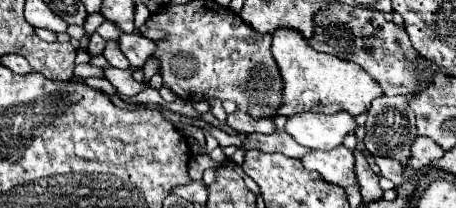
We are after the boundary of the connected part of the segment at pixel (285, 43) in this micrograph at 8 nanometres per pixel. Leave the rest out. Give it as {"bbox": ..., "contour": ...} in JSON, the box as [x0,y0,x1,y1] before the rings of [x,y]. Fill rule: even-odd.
{"bbox":[272,29,384,117],"contour":[[[278,29],[278,33],[272,35],[272,57],[284,81],[282,103],[276,111],[278,115],[288,117],[302,111],[316,113],[346,111],[356,117],[368,111],[370,103],[376,97],[384,95],[382,87],[360,65],[308,49],[306,39],[302,39],[300,33],[292,33],[292,29]]]}

